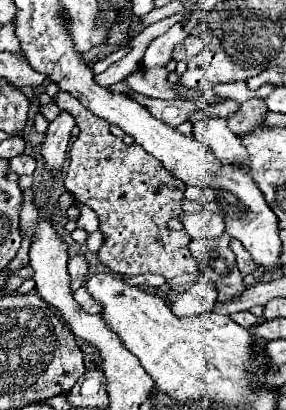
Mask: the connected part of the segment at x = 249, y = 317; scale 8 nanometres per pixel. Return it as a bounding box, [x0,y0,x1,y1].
[230,312,264,330]

